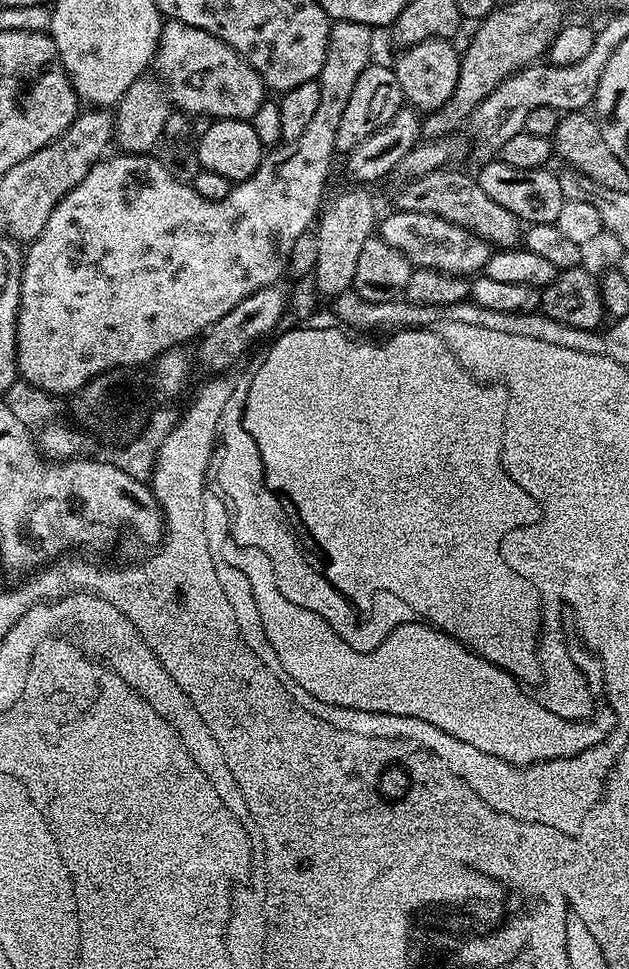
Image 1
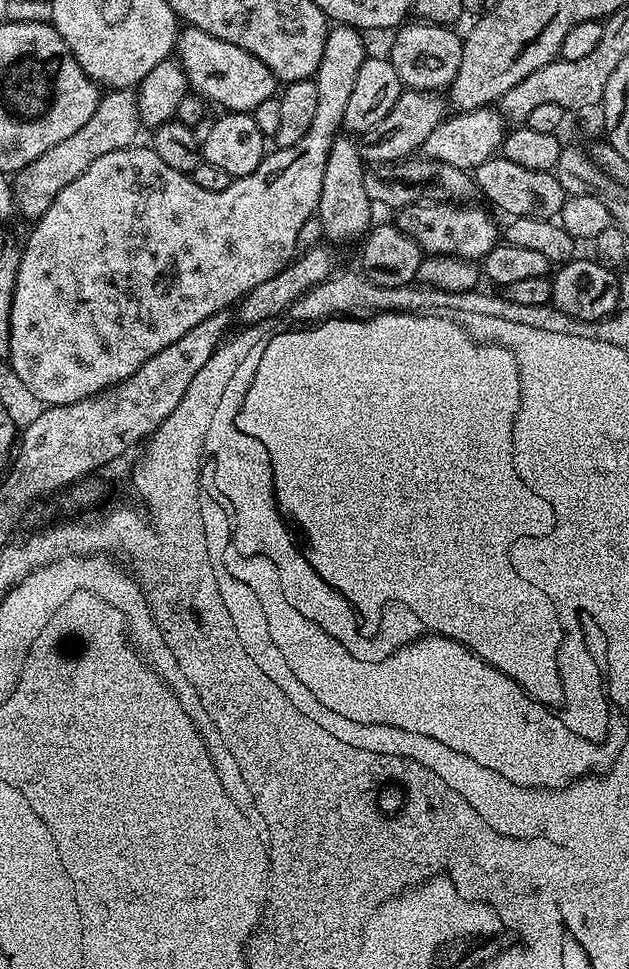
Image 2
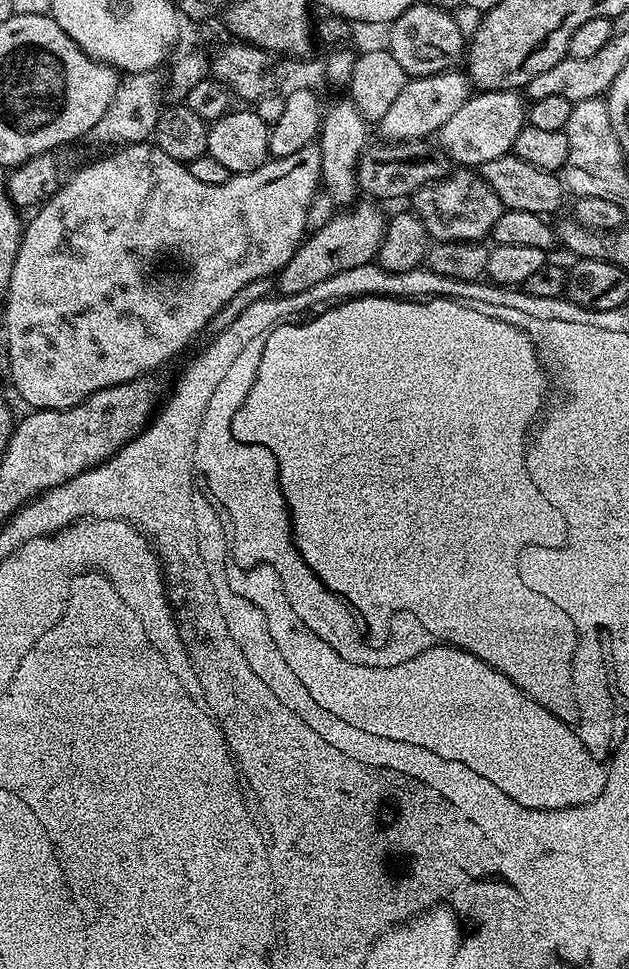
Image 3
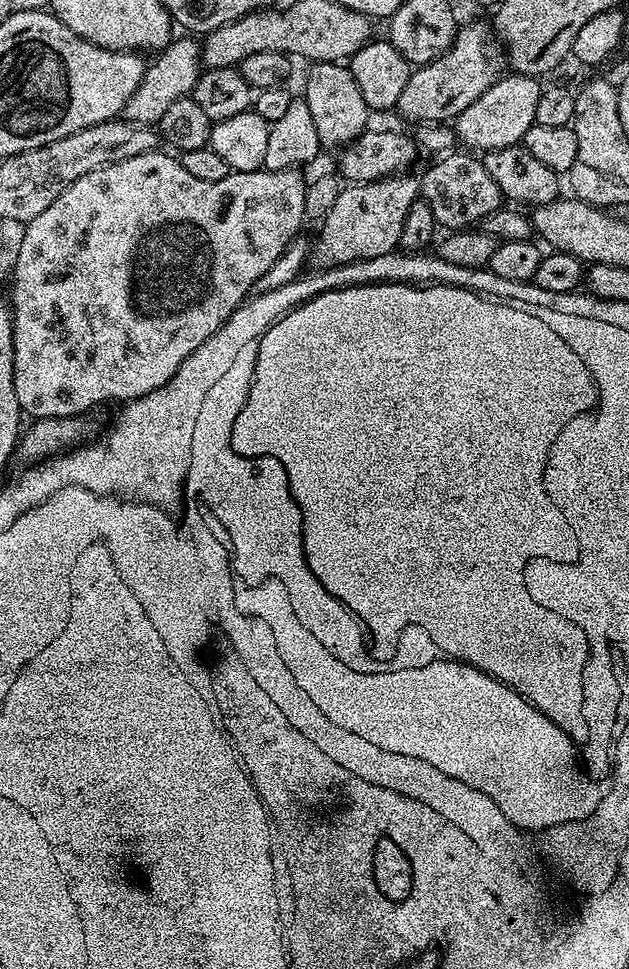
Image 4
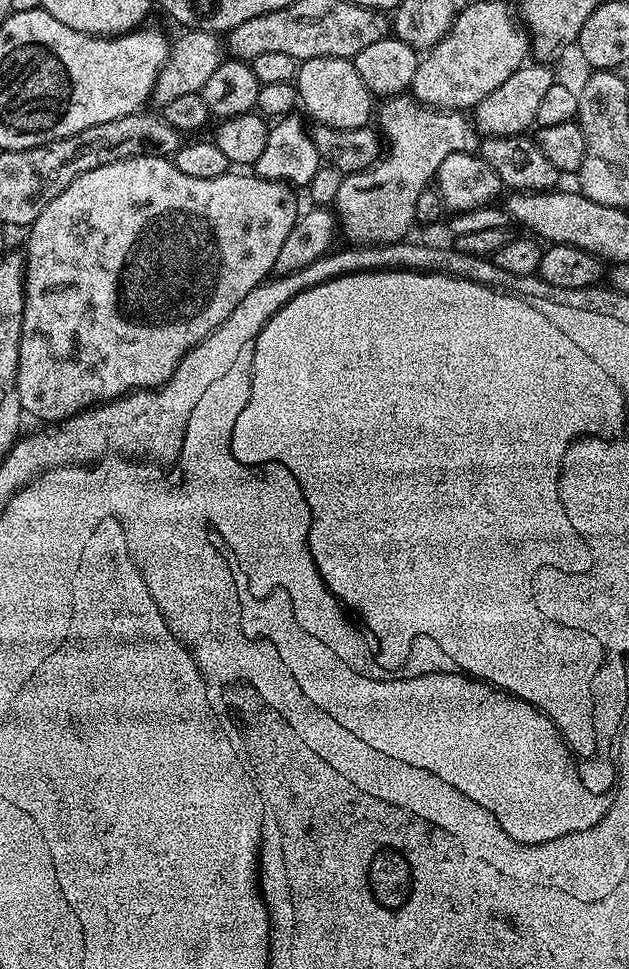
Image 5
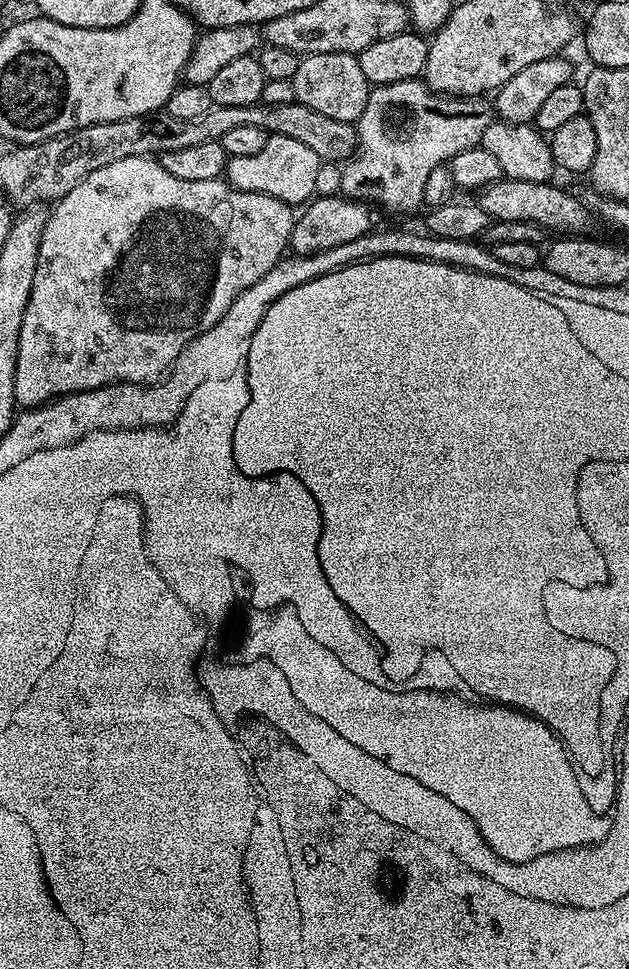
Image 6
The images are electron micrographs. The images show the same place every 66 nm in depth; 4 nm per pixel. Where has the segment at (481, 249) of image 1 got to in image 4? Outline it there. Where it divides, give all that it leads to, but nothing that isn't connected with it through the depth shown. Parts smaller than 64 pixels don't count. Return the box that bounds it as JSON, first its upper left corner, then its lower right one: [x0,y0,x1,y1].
[419,151,502,230]

